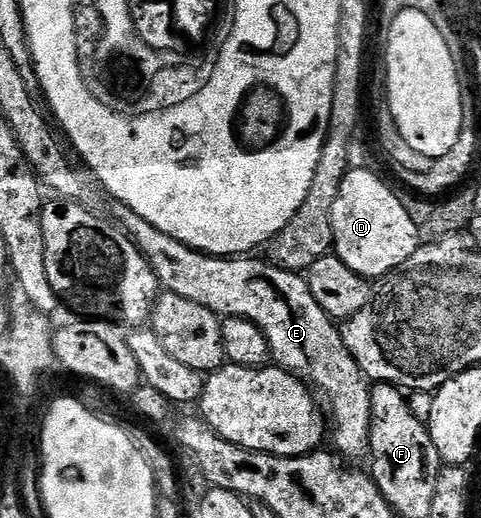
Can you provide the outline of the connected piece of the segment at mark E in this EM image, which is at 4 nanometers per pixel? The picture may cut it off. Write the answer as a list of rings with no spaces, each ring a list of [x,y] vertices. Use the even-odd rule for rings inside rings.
[[[111,203],[110,212],[120,222],[128,237],[129,243],[138,249],[139,254],[148,261],[151,270],[156,274],[159,285],[172,294],[180,294],[180,298],[188,298],[188,302],[198,302],[208,310],[212,310],[220,318],[244,318],[252,322],[264,334],[270,347],[273,363],[291,372],[303,384],[309,386],[315,393],[327,392],[324,408],[328,413],[329,423],[334,432],[334,444],[337,455],[347,461],[355,462],[367,455],[370,446],[370,389],[367,377],[363,376],[356,358],[344,346],[339,325],[330,319],[322,307],[312,298],[310,281],[305,275],[278,268],[277,265],[254,258],[223,258],[208,256],[181,244],[178,240],[156,230],[150,222],[144,222],[140,214],[136,214],[128,206]]]

